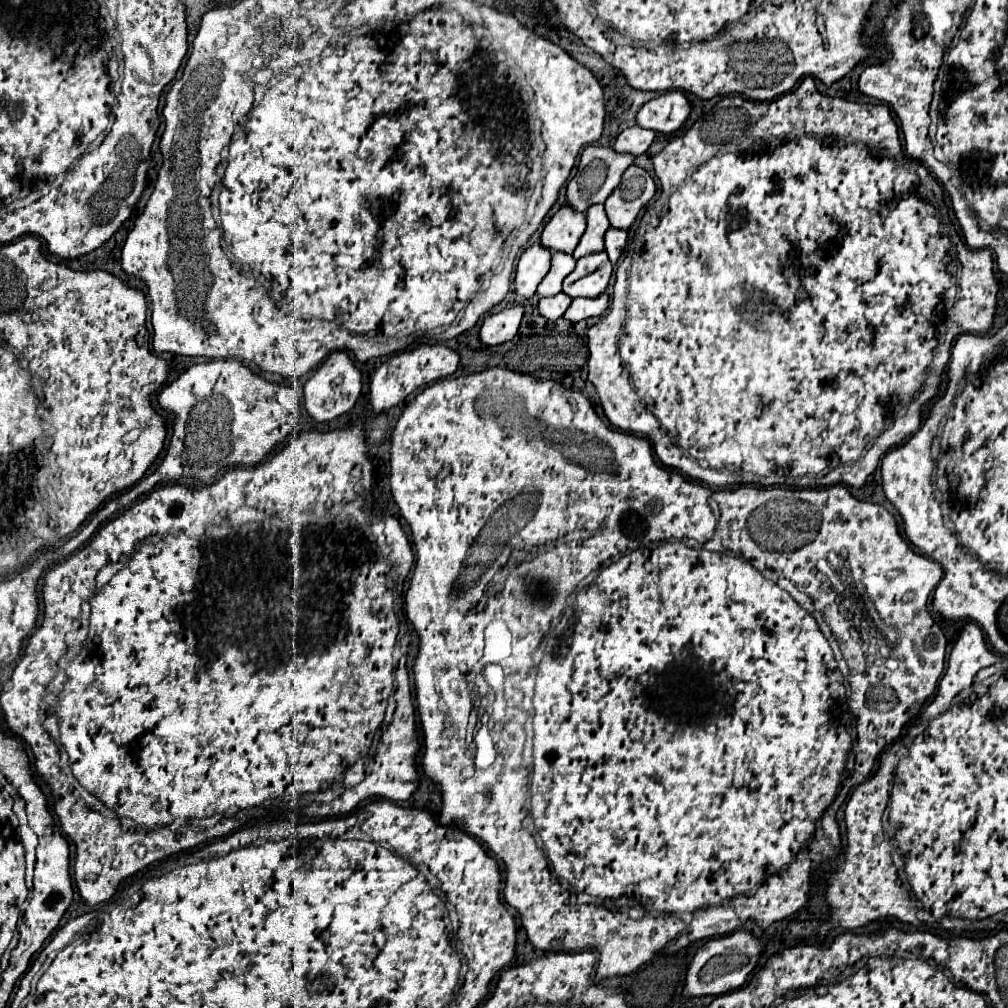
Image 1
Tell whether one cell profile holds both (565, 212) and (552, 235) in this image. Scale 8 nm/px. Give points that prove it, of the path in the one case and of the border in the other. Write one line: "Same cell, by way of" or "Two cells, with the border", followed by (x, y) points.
Same cell, by way of (560, 225)

